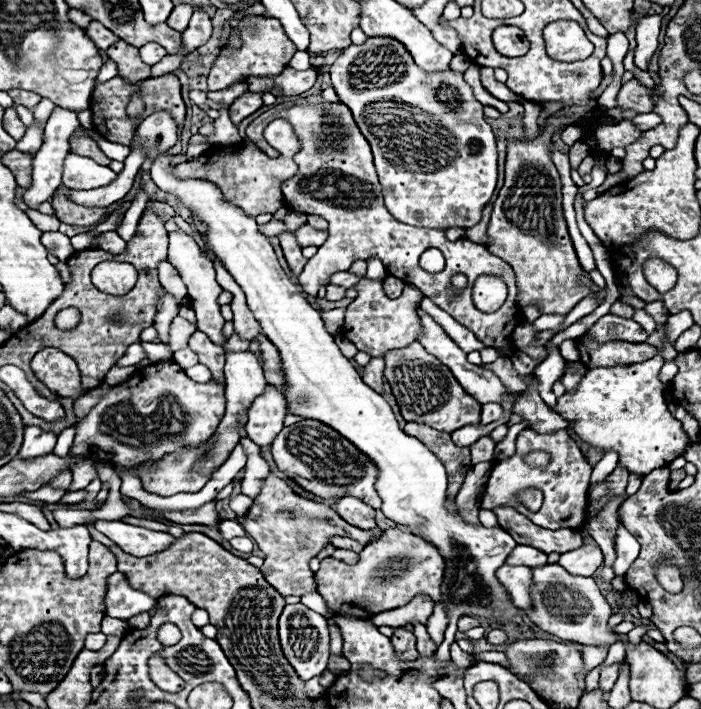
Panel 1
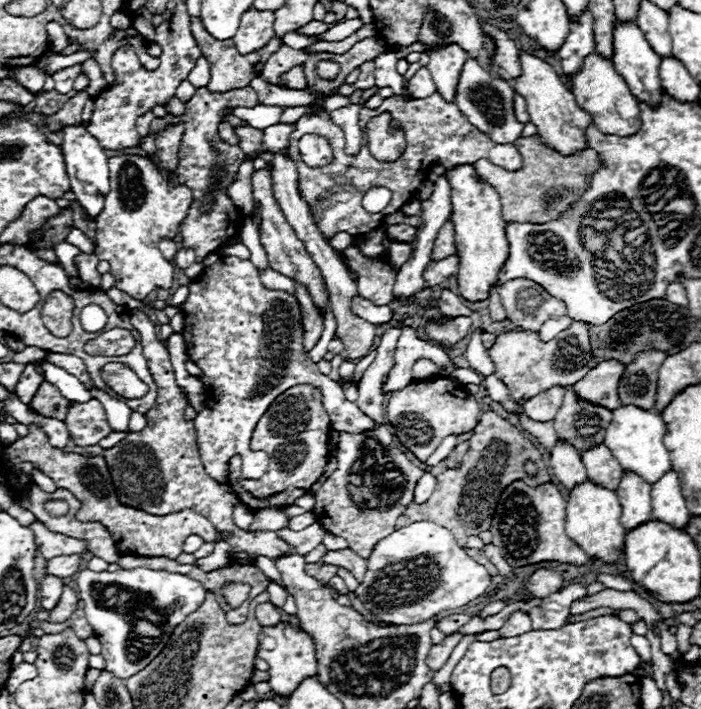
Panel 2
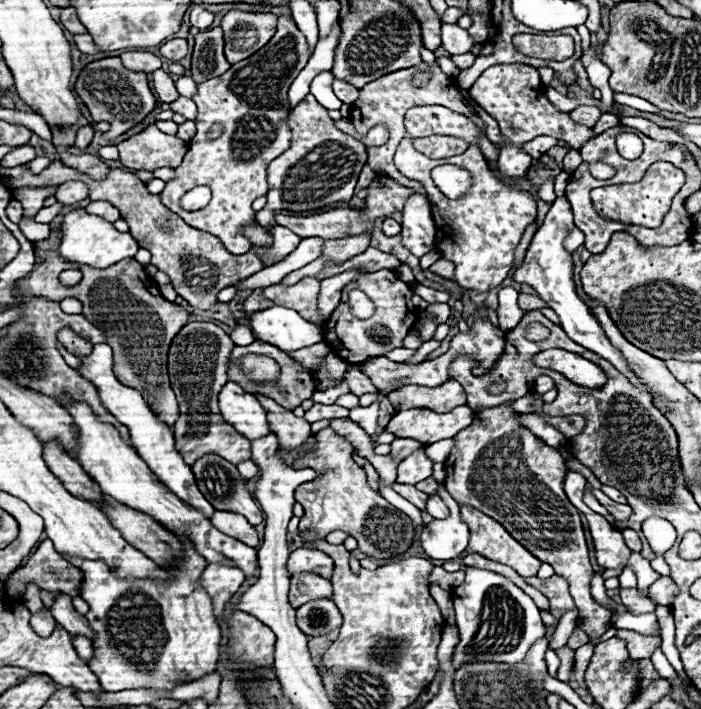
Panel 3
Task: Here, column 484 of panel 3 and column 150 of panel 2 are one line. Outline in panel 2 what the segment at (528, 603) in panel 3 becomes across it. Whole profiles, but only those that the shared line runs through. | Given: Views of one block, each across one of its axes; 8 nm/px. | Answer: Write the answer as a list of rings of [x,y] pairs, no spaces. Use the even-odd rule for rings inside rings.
[[[148,568],[92,572],[78,570],[76,584],[80,600],[84,600],[86,618],[102,644],[106,670],[118,678],[130,678],[150,664],[166,646],[172,630],[200,608],[206,590],[200,582],[170,572],[156,572]]]

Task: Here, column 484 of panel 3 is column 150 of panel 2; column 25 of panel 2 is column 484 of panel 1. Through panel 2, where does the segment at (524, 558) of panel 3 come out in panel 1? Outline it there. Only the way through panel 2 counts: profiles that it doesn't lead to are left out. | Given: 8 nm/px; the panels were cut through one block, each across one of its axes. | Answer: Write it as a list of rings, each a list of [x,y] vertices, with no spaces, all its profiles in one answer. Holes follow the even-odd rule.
[[[490,436],[480,438],[472,446],[471,463],[472,465],[478,462],[490,462],[494,458],[494,442]]]

